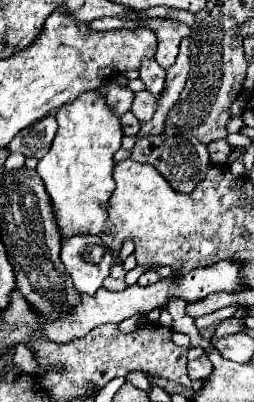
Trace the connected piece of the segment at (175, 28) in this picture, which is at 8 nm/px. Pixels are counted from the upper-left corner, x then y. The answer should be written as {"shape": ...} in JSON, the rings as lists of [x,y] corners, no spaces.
{"shape":[[[152,18],[150,22],[146,22],[146,28],[154,30],[158,36],[158,52],[156,52],[156,62],[168,70],[178,56],[178,44],[184,36],[192,34],[192,28],[188,24],[182,22],[166,22],[166,20],[158,20]]]}

